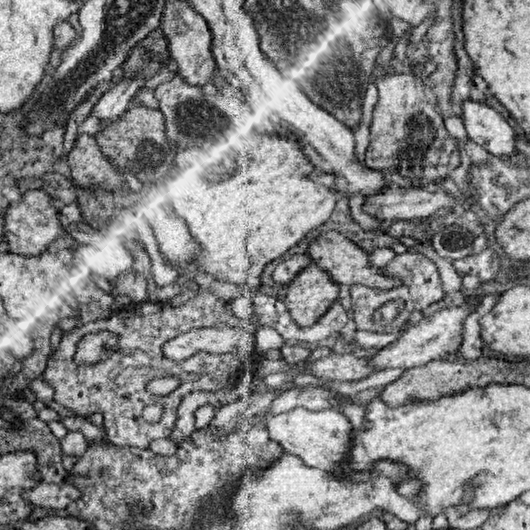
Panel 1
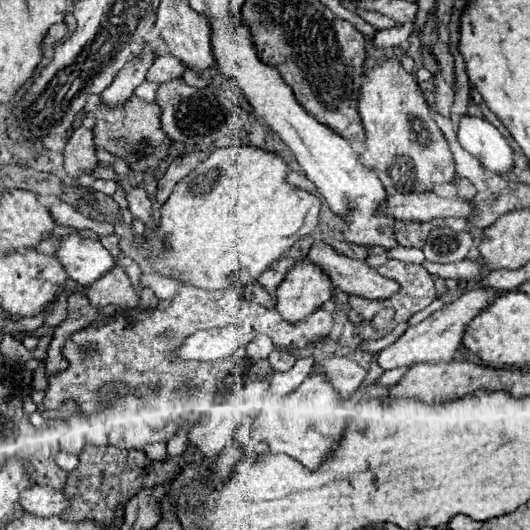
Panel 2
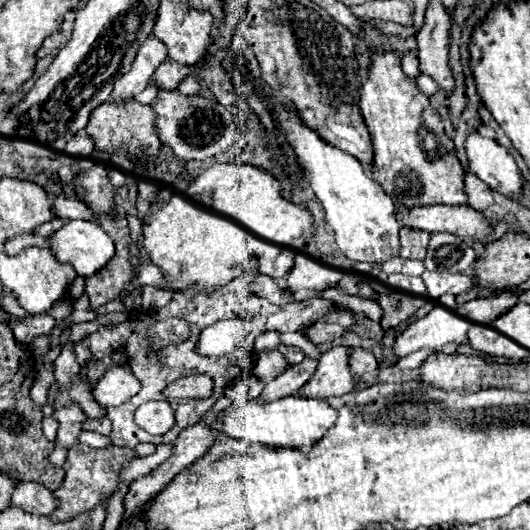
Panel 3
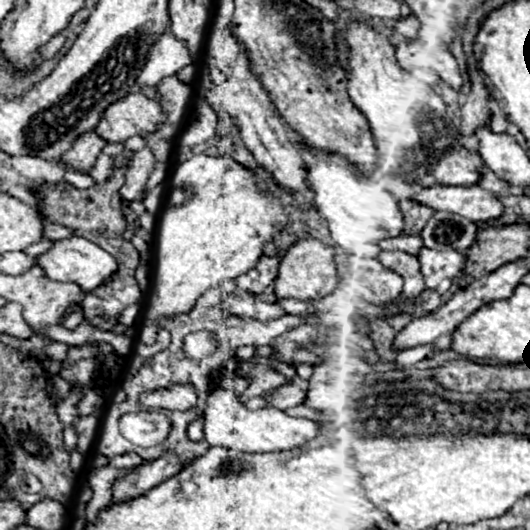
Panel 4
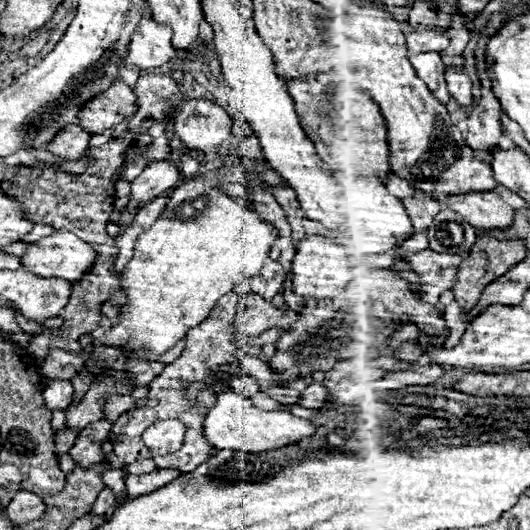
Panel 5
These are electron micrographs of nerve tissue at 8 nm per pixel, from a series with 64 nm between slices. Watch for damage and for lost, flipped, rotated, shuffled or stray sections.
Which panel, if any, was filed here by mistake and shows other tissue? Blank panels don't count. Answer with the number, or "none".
none

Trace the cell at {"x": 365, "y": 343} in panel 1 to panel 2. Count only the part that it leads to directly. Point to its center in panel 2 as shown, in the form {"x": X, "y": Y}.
{"x": 371, "y": 346}

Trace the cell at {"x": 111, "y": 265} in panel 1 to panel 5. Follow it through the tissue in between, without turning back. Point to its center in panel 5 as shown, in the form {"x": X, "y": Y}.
{"x": 63, "y": 255}

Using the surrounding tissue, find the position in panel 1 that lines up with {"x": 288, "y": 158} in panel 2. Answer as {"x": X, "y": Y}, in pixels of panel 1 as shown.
{"x": 299, "y": 153}

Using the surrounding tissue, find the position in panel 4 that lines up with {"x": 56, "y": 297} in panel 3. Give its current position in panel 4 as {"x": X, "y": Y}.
{"x": 60, "y": 313}

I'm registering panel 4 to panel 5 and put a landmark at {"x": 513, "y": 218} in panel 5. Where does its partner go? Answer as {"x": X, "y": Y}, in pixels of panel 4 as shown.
{"x": 510, "y": 214}

